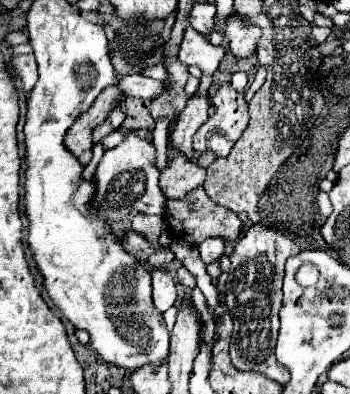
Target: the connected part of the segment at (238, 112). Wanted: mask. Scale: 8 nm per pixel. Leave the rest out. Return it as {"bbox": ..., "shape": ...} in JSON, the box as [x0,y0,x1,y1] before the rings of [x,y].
{"bbox":[193,83,247,157],"shape":[[[225,83],[213,95],[213,105],[217,111],[195,133],[193,147],[197,151],[213,151],[215,157],[227,157],[233,143],[247,127],[247,103],[243,93]]]}

